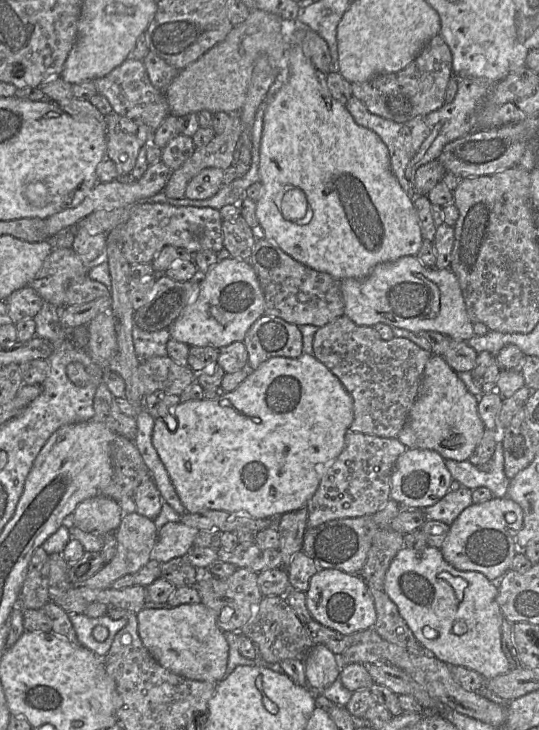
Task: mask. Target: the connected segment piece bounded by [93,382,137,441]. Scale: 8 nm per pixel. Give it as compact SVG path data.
M100 382L94 395L93 420L105 424L116 435L134 441L137 435L135 417L122 413L115 402L116 397L109 391L105 382Z

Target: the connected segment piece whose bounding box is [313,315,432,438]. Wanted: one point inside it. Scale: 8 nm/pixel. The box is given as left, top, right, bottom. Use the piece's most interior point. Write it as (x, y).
(383, 377)

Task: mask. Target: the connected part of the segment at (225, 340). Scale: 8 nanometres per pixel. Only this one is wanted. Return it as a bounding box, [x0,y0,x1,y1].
[167,257,264,348]

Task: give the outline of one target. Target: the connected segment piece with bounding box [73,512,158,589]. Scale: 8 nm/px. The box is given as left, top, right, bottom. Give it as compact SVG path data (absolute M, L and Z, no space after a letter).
M136 512L123 515L118 529L115 531L117 550L112 560L86 581L74 583L74 586L86 586L93 589L106 589L114 581L127 574L134 575L150 561L150 553L155 545L158 529L153 520Z

